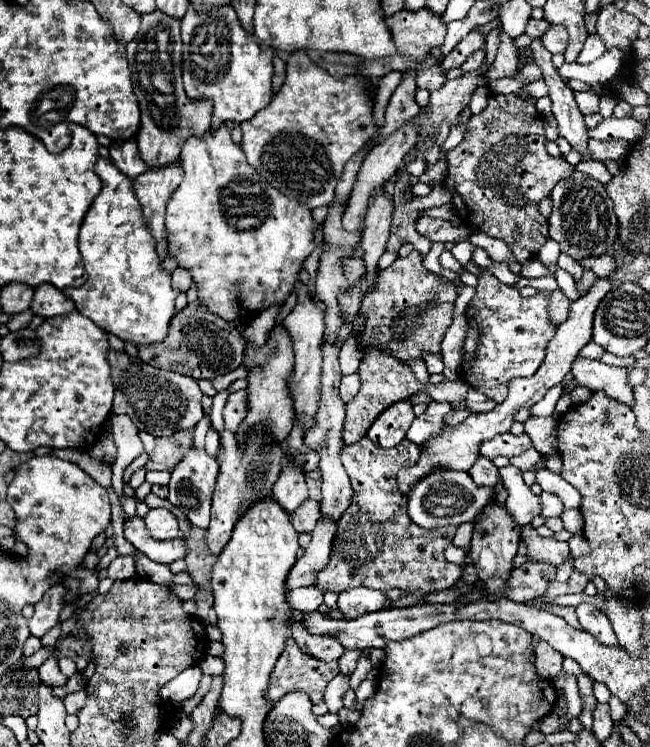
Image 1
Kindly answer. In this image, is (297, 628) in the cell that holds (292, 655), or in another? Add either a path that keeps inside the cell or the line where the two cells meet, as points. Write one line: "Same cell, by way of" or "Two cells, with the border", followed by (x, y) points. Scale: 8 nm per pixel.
Two cells, with the border (291, 638), (297, 641), (298, 647), (302, 651), (309, 653), (312, 657), (317, 657), (327, 662), (338, 660)

